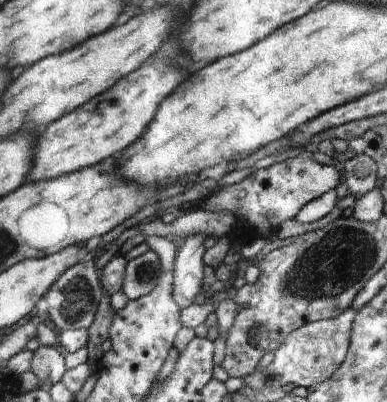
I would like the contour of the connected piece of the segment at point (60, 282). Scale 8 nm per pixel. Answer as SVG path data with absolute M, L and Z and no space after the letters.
M80 259L80 262L68 267L44 295L48 303L47 312L59 329L88 329L93 323L101 296L105 293L99 278L100 272L93 260L86 262Z

